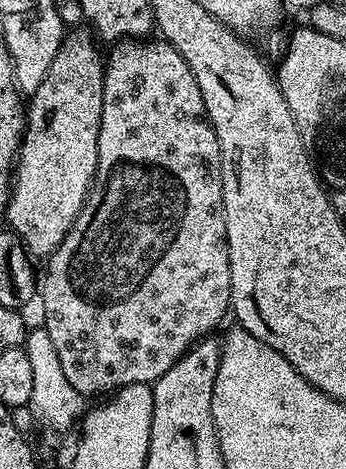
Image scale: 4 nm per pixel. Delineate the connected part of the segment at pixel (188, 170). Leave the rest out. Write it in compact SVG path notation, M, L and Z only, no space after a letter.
M126 38L126 39L124 39L124 40L122 40L122 41L120 41L120 42L117 42L117 43L114 43L114 44L113 44L113 45L112 45L112 48L113 48L113 53L111 53L111 54L110 54L110 56L109 56L109 53L108 53L108 56L107 56L107 63L106 63L106 64L105 64L105 85L104 85L104 86L103 86L103 114L102 114L102 115L101 115L101 129L100 129L100 130L99 130L99 158L98 158L98 159L97 159L97 169L96 169L96 170L95 170L95 178L94 178L94 179L93 179L93 183L92 183L92 185L91 185L91 187L90 187L90 190L89 190L89 195L88 195L88 196L86 196L86 197L85 197L85 203L84 203L84 204L82 204L82 205L81 205L81 210L80 210L80 212L78 212L78 213L77 213L77 218L76 218L76 220L74 220L74 222L73 222L73 225L72 225L72 226L71 226L71 227L70 227L70 228L69 228L69 232L68 232L68 233L67 233L67 235L65 235L65 236L64 236L64 238L62 238L62 240L61 240L61 244L60 244L60 245L59 245L59 246L58 246L58 248L56 248L56 249L55 249L55 250L54 250L54 252L53 252L53 253L52 253L52 254L51 254L51 255L50 255L50 256L48 256L48 257L47 257L47 263L46 263L46 264L49 264L49 265L47 265L47 266L46 266L46 268L45 268L45 276L44 276L44 272L43 272L43 279L42 279L42 280L41 280L41 281L40 281L40 284L39 284L39 304L40 304L40 300L41 300L41 304L42 304L42 306L43 306L43 307L45 307L45 321L43 321L43 327L44 327L44 328L45 328L45 330L46 330L46 332L47 332L47 334L49 334L49 335L50 335L50 336L51 336L51 341L52 341L52 345L54 345L54 346L55 346L55 349L56 349L56 353L57 353L57 354L59 354L59 361L60 361L60 365L61 365L61 366L63 366L63 373L64 373L64 377L66 377L66 378L67 378L67 381L68 381L68 382L71 382L71 386L73 386L73 387L74 387L74 388L75 388L75 390L77 390L77 391L78 391L78 392L79 392L79 394L80 394L80 395L81 395L81 396L83 396L83 397L84 397L84 398L90 398L90 396L97 396L97 395L99 395L99 394L100 394L100 392L105 392L105 393L104 393L104 394L112 394L112 393L114 393L114 392L116 392L116 391L117 391L117 389L119 389L119 388L122 388L122 387L123 387L123 386L127 386L127 385L128 385L128 384L148 384L148 385L152 385L152 383L153 383L153 381L155 381L155 380L157 380L157 379L158 379L158 378L159 378L159 377L161 377L161 376L162 376L162 375L163 375L163 374L167 374L167 370L171 370L171 366L175 366L175 362L179 362L179 358L183 358L183 354L184 354L184 353L185 353L185 352L188 352L188 351L189 351L189 349L190 349L190 348L192 348L192 347L193 347L193 345L194 345L194 344L196 344L196 343L197 343L197 341L198 341L198 340L204 340L204 339L206 339L206 337L208 337L208 336L209 336L209 335L210 335L210 334L213 334L213 331L215 331L215 330L216 330L216 328L217 328L217 323L219 323L219 322L220 322L220 320L221 320L221 319L223 319L223 318L224 318L224 316L225 316L225 312L226 312L226 316L227 316L227 313L228 313L228 312L229 312L229 311L230 311L230 308L231 308L231 305L230 305L230 303L229 303L229 299L230 299L230 298L231 298L231 270L230 270L230 269L229 269L229 247L228 247L228 246L227 246L227 222L226 222L226 221L225 221L225 203L224 203L224 202L223 202L223 182L222 182L222 181L221 181L221 151L220 151L220 150L219 150L219 142L218 142L218 141L217 141L217 135L216 135L216 134L215 134L215 130L214 130L214 129L213 129L213 127L212 127L212 126L211 126L211 122L210 122L210 121L209 121L209 115L208 115L208 114L207 114L207 113L205 113L205 103L204 103L204 102L203 102L203 94L202 94L202 93L201 93L201 91L200 91L200 90L199 90L199 82L195 82L195 74L191 74L191 66L187 66L187 62L186 62L186 61L185 61L185 60L184 60L184 58L182 58L182 56L181 56L181 55L179 55L179 53L177 53L177 52L176 52L176 50L175 50L175 49L174 49L174 48L173 48L173 47L171 47L171 46L170 46L170 44L167 44L167 43L165 43L165 41L164 41L164 39L161 39L161 38L156 38L156 39L157 39L157 40L137 40L137 39L141 39L141 38Z

